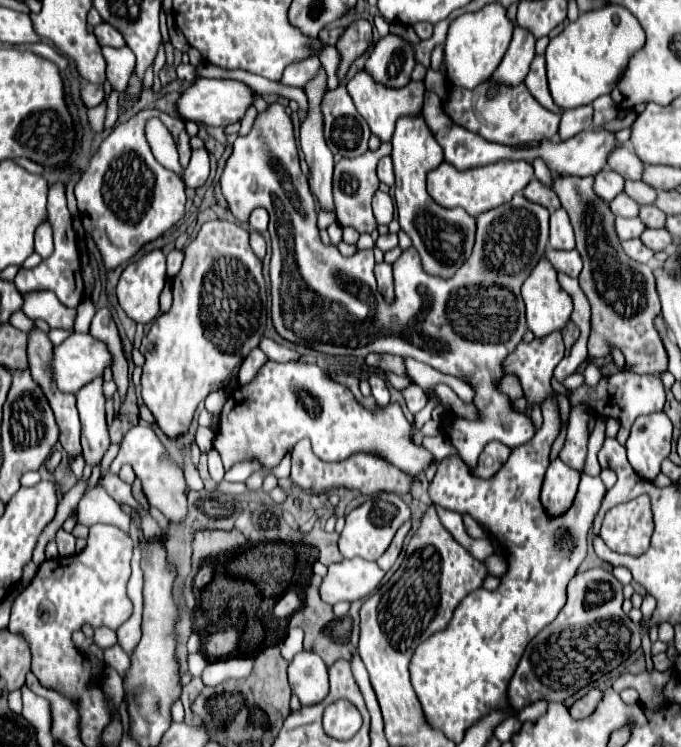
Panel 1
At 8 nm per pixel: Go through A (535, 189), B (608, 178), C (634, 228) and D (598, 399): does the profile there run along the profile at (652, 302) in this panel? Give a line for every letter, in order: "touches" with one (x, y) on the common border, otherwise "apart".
A: touches (557, 196)
B: touches (597, 194)
C: touches (616, 230)
D: touches (644, 373)

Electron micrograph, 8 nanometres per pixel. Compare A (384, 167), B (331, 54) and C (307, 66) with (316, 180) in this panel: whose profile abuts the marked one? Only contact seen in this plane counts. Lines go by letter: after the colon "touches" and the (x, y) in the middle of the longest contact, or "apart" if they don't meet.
A: apart
B: touches (326, 77)
C: touches (313, 77)

